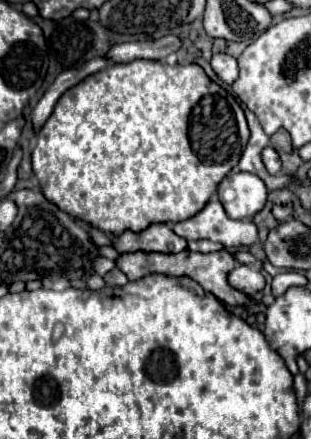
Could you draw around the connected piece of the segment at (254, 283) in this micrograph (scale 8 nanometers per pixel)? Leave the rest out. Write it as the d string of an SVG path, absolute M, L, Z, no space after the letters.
M238 264L230 274L228 274L228 284L248 296L256 296L264 288L264 276L244 264Z

